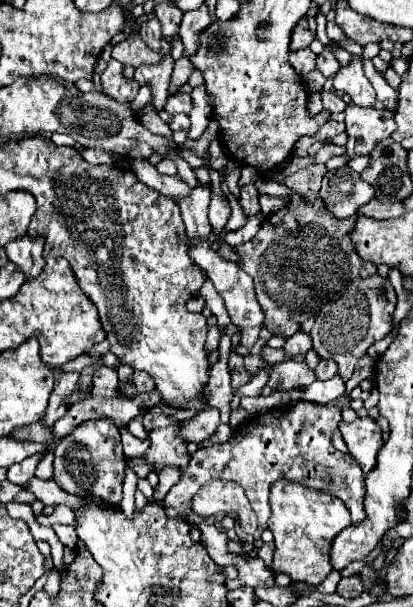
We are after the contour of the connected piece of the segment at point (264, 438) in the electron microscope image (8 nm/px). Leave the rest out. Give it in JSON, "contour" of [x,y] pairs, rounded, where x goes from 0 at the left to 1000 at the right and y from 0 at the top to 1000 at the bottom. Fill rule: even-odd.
{"contour":[[[826,651],[821,657],[792,664],[792,667],[777,667],[777,664],[758,664],[758,661],[724,661],[714,664],[709,671],[680,671],[680,674],[661,674],[651,680],[637,680],[637,684],[617,684],[608,687],[588,703],[579,703],[569,713],[564,713],[564,723],[550,727],[550,730],[535,730],[535,733],[511,733],[511,736],[496,736],[496,740],[482,740],[462,750],[462,763],[453,769],[453,776],[438,783],[433,796],[414,802],[414,809],[404,812],[400,825],[395,825],[395,835],[400,835],[400,845],[404,852],[424,852],[424,855],[443,855],[453,858],[458,865],[477,868],[482,858],[482,848],[467,845],[462,839],[462,825],[467,825],[467,815],[506,792],[516,789],[535,789],[535,792],[569,792],[579,796],[622,852],[627,852],[627,871],[622,878],[642,875],[646,871],[646,855],[651,855],[651,809],[656,809],[656,799],[666,792],[714,792],[714,796],[729,796],[738,802],[753,802],[763,809],[782,809],[782,812],[801,812],[806,819],[826,822],[835,829],[835,835],[850,842],[850,855],[855,862],[869,862],[884,855],[884,839],[879,839],[879,822],[884,822],[884,783],[879,776],[869,773],[869,766],[860,766],[855,753],[840,750],[840,746],[826,746],[826,743],[811,743],[806,730],[801,730],[801,717],[806,710],[821,703],[826,697],[826,674],[831,671],[845,671],[850,667],[850,654],[840,651]]]}

